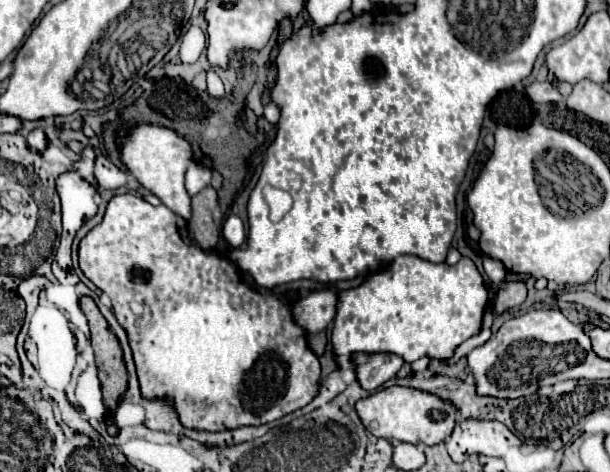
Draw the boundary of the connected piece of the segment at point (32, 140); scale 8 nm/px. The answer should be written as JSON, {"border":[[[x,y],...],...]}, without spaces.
{"border":[[[34,128],[28,134],[27,142],[32,148],[36,148],[38,152],[44,152],[46,150],[46,134],[44,134],[44,130],[42,128]]]}

